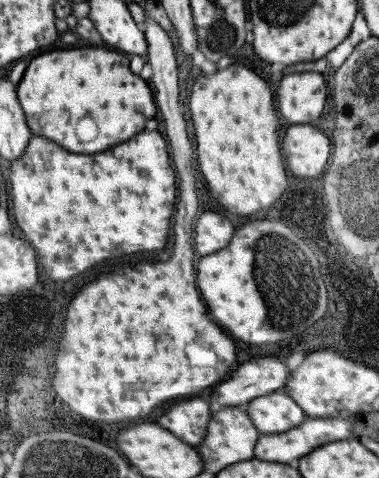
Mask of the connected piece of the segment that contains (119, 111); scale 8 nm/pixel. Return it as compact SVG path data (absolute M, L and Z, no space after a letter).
M101 48L61 50L33 57L16 85L16 95L33 136L44 136L69 152L95 154L125 142L155 116L145 80L131 74L130 55Z

